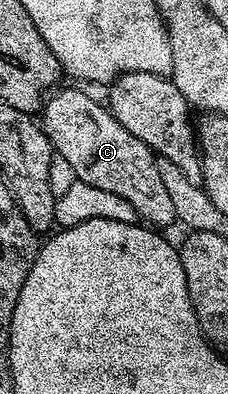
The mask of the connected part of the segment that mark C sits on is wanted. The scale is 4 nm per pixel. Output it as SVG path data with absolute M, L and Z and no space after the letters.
M74 87L57 91L41 108L40 126L57 158L72 165L75 180L96 185L96 189L108 189L108 193L116 193L116 197L124 197L124 201L132 205L135 216L151 228L163 229L169 223L173 224L172 201L160 178L159 160L150 147L132 137L132 133L112 117L109 109L103 104L101 107L92 96Z

